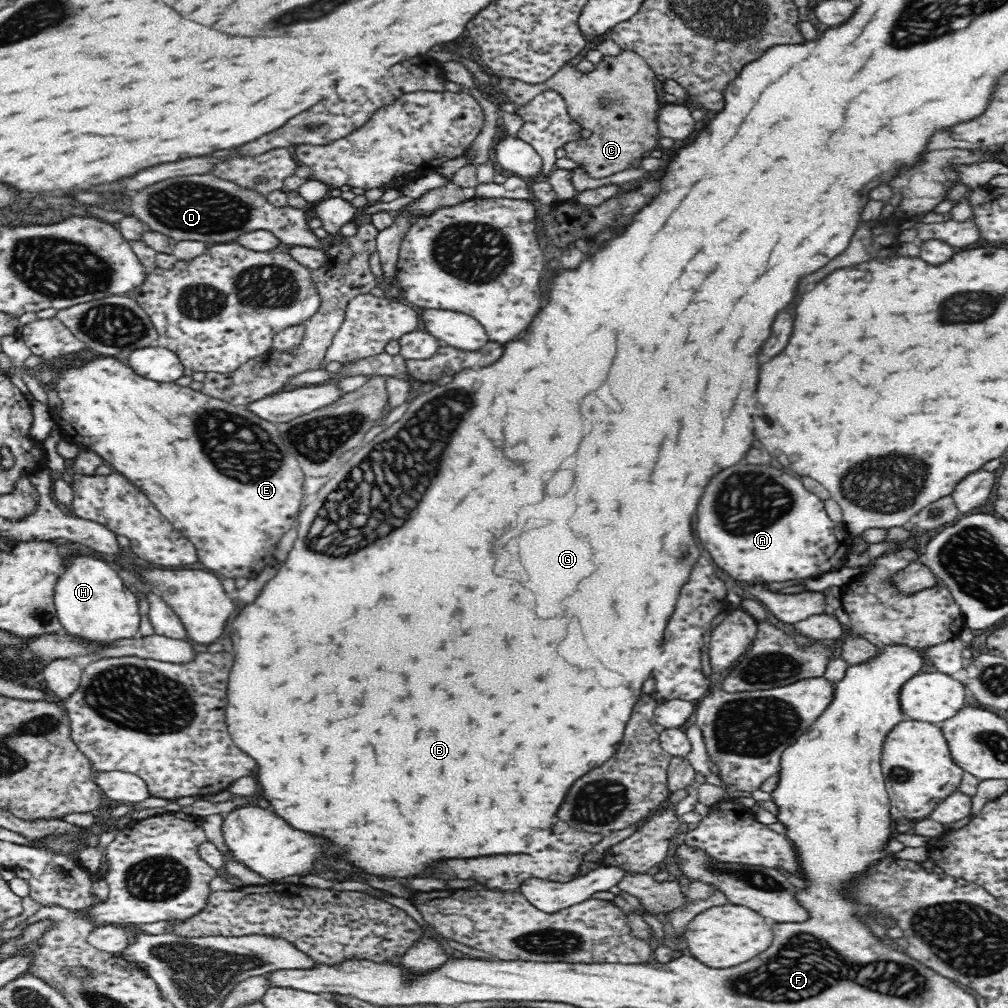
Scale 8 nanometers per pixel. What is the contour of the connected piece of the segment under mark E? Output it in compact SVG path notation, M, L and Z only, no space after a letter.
M103 357L91 360L79 368L70 368L60 374L57 381L59 398L62 398L62 413L56 415L58 426L65 434L73 439L79 448L86 448L97 452L110 468L121 473L127 480L136 482L152 505L158 506L159 512L174 524L173 528L180 530L184 538L190 540L196 549L198 564L212 568L212 574L221 578L247 578L250 579L260 568L264 568L264 560L272 556L280 542L280 538L296 524L300 502L302 502L302 484L304 474L301 465L293 454L289 453L278 427L248 410L247 405L235 405L223 400L208 397L206 394L193 390L189 386L179 386L172 382L156 382L146 379L134 372L128 364L117 361L114 357Z

